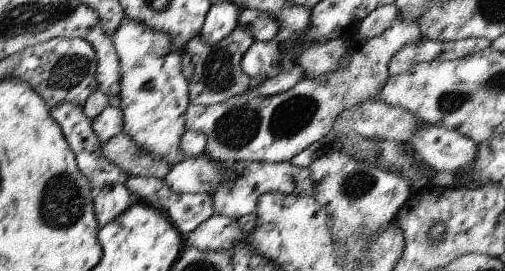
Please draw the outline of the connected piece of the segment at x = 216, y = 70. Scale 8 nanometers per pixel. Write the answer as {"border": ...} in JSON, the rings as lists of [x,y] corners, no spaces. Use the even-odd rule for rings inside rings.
{"border":[[[237,27],[228,34],[221,44],[207,44],[199,35],[195,35],[185,46],[186,51],[179,63],[189,87],[190,104],[216,105],[237,95],[247,92],[251,86],[250,76],[242,69],[241,61],[254,38],[248,29]]]}

